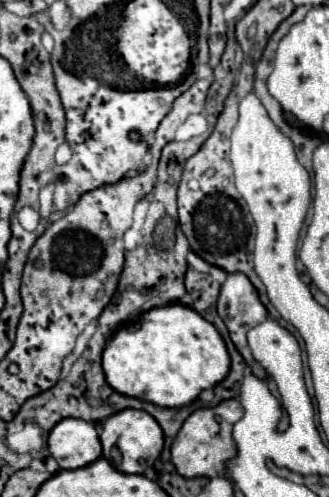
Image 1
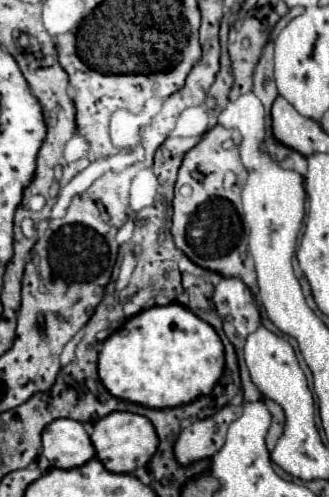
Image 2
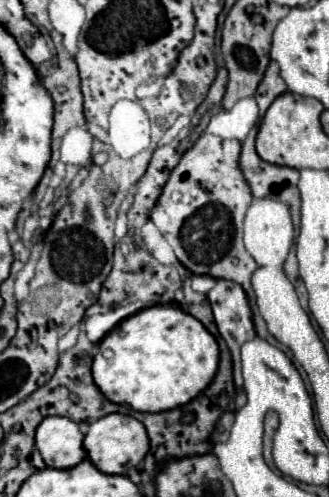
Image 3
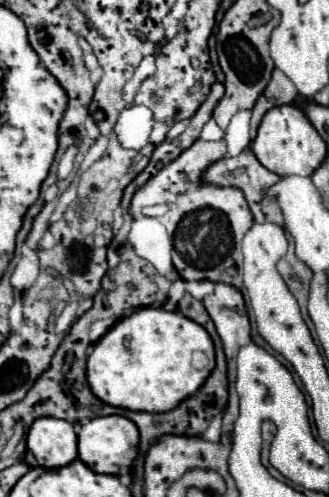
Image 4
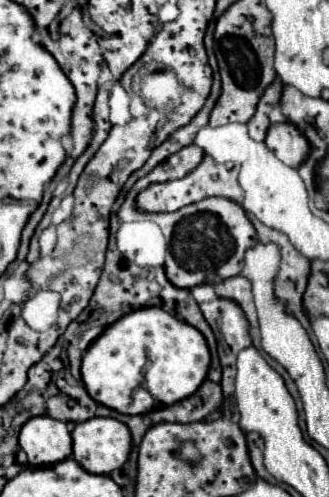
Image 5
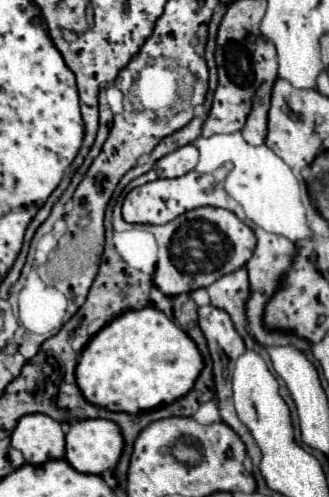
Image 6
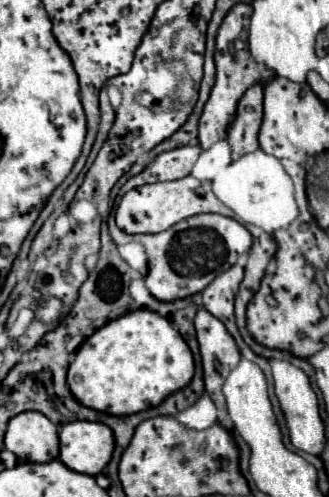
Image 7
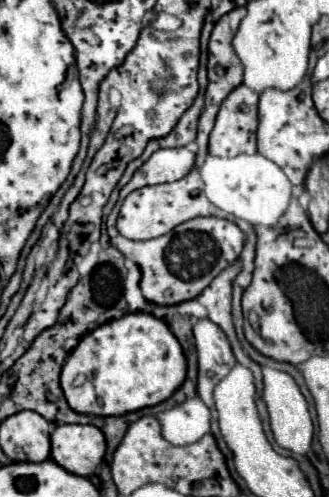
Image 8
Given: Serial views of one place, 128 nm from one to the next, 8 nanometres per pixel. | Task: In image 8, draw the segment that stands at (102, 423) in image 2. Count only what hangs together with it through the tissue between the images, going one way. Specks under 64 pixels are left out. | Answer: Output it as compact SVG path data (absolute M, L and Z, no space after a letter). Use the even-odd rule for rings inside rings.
M60 424L52 432L52 460L78 476L92 476L106 452L100 428Z

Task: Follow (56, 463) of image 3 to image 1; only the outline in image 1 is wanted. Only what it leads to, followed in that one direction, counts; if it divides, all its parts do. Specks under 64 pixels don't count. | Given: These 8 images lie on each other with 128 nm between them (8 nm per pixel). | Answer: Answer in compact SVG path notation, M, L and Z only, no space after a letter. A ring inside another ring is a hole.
M66 418L48 436L48 450L64 470L84 468L102 456L98 430L92 422Z

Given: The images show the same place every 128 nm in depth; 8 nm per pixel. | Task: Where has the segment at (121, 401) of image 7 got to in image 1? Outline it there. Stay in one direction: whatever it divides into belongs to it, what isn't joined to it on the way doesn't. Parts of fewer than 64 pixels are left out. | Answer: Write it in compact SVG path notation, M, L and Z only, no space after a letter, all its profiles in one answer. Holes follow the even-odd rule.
M170 304L162 308L152 308L144 312L136 322L120 328L102 354L102 368L108 384L116 388L116 392L152 402L162 408L180 408L194 402L202 390L214 388L226 378L230 370L230 356L220 332L212 322L204 320L190 306Z

